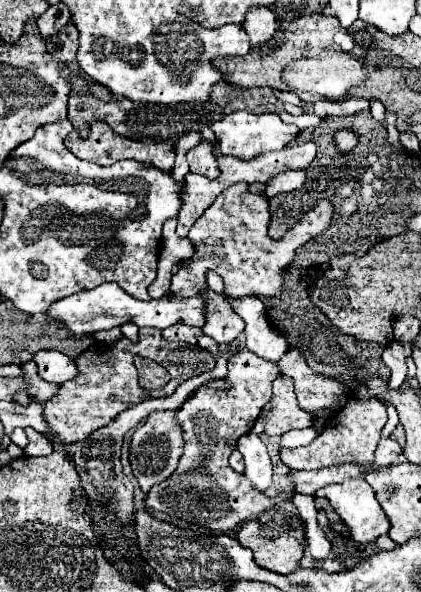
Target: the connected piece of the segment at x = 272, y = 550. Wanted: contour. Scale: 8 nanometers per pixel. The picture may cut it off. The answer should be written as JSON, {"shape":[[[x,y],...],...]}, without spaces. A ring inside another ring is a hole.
{"shape":[[[261,513],[259,519],[247,521],[239,529],[237,539],[243,547],[249,547],[253,551],[257,565],[261,565],[269,571],[281,573],[281,575],[289,575],[289,573],[295,573],[299,569],[303,551],[307,547],[303,521],[299,517],[287,517],[281,513]]]}

